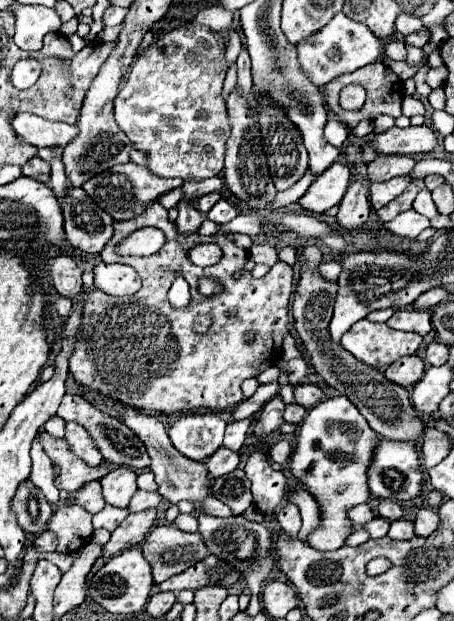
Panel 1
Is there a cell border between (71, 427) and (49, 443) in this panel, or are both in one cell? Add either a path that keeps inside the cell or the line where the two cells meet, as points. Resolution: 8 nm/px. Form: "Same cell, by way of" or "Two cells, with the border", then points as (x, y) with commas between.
Two cells, with the border (63, 439), (66, 441), (68, 450), (72, 452), (72, 454), (75, 454), (77, 457), (80, 457), (89, 467), (97, 468), (104, 464)

